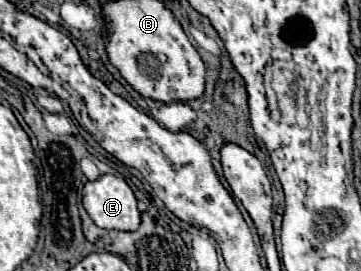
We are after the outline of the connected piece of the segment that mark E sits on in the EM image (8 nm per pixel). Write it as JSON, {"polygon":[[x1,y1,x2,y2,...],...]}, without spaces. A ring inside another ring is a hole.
{"polygon":[[101,175,83,187,83,207,101,229,137,231,141,215,131,187,120,175]]}

